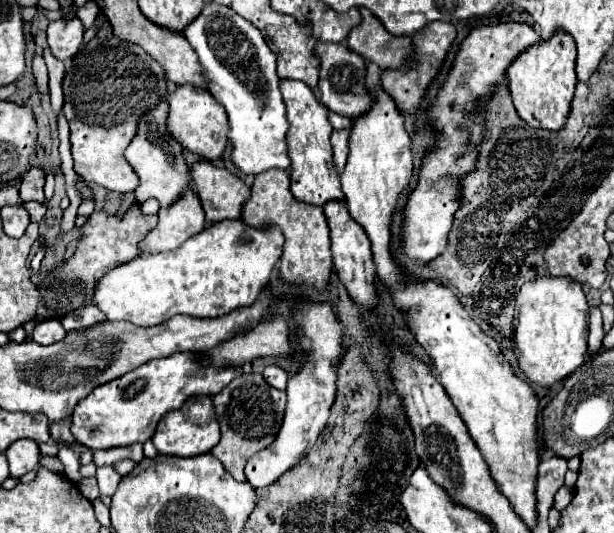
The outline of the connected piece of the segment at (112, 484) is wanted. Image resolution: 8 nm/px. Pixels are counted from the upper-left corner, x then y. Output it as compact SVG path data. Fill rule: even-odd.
M99 467L97 469L97 483L101 495L113 495L121 483L121 475L115 471L115 467Z

